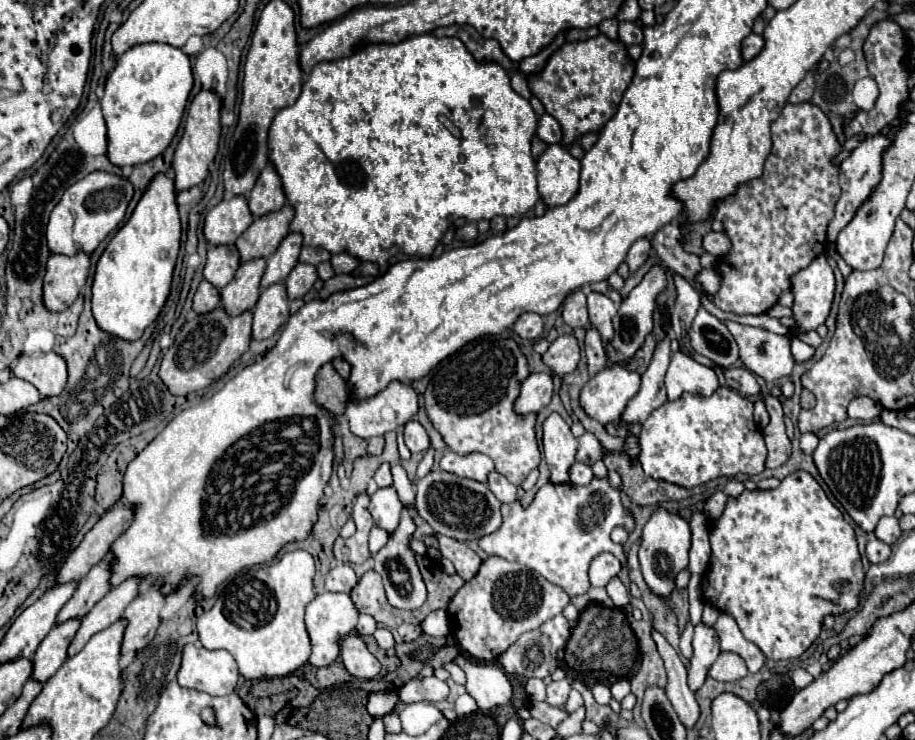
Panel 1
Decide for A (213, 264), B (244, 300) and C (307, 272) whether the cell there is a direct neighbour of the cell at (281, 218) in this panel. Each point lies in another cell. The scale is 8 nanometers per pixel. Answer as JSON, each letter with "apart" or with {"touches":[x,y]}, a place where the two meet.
{"A":{"touches":[238,253]},"B":{"touches":[252,260]},"C":"apart"}

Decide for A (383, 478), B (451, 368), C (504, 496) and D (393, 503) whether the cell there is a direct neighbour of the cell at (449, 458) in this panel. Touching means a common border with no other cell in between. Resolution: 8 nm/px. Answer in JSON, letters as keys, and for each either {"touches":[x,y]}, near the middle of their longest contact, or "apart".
{"A":"apart","B":{"touches":[473,452]},"C":{"touches":[488,475]},"D":"apart"}

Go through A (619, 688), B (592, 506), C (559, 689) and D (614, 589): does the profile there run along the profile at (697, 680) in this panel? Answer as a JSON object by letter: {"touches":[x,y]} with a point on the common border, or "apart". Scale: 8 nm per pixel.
{"A":"apart","B":"apart","C":"apart","D":"apart"}

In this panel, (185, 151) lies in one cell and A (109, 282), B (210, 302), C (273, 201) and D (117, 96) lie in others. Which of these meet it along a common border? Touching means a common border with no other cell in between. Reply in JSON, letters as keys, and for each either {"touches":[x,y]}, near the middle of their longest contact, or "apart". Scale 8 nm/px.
{"A":{"touches":[174,183]},"B":"apart","C":"apart","D":{"touches":[183,118]}}

